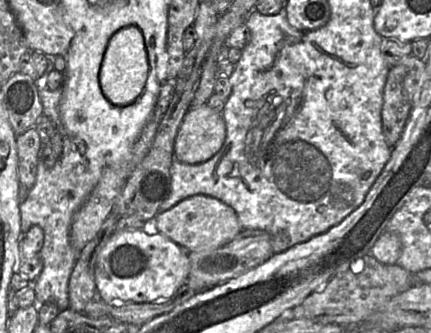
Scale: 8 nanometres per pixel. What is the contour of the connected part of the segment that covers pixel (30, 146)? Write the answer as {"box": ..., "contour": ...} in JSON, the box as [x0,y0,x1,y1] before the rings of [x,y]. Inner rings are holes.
{"box":[17,127,41,189],"contour":[[[32,127],[17,136],[18,175],[20,183],[31,189],[36,181],[38,154],[41,147],[40,135]]]}

